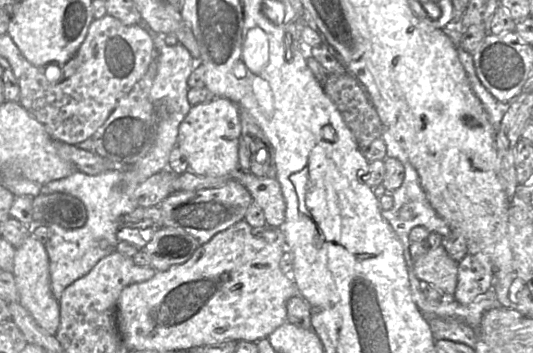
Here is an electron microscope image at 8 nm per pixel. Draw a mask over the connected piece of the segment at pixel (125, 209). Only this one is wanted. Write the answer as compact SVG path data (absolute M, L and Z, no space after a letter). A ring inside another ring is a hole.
M143 21L140 24L155 43L157 73L153 80L149 99L157 116L157 135L149 152L129 168L117 171L106 170L96 175L73 172L65 178L53 180L42 186L41 194L65 193L81 200L87 211L85 224L76 229L66 229L58 224L48 224L48 241L44 245L49 258L51 292L57 301L64 289L86 275L103 257L109 255L119 243L117 231L120 218L131 213L137 206L133 201L135 189L154 174L168 169L169 155L176 146L178 128L188 114L191 105L187 99L188 78L198 63L180 43L165 44L166 34L156 33ZM107 240L111 247L101 249L99 242Z

